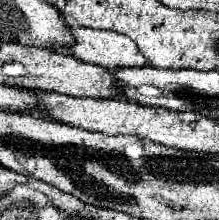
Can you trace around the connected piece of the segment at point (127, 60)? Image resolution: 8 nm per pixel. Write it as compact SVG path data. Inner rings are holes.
M71 29L77 43L69 49L81 61L101 65L105 69L115 67L145 67L147 59L137 49L135 41L121 33L99 29Z

